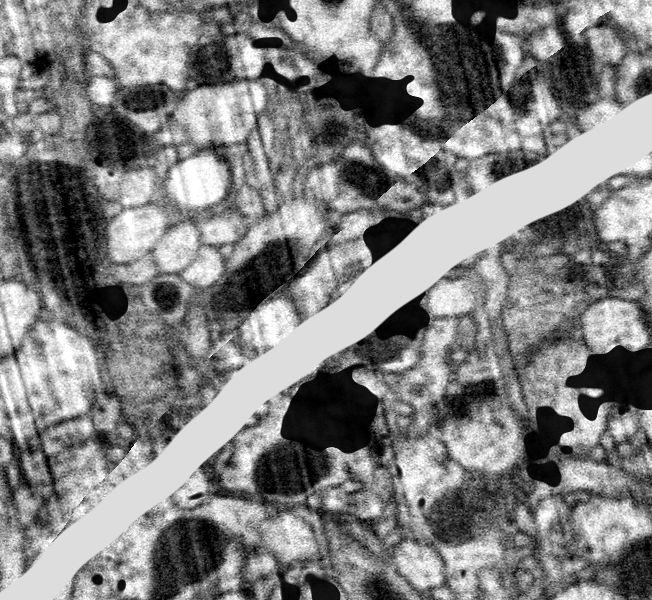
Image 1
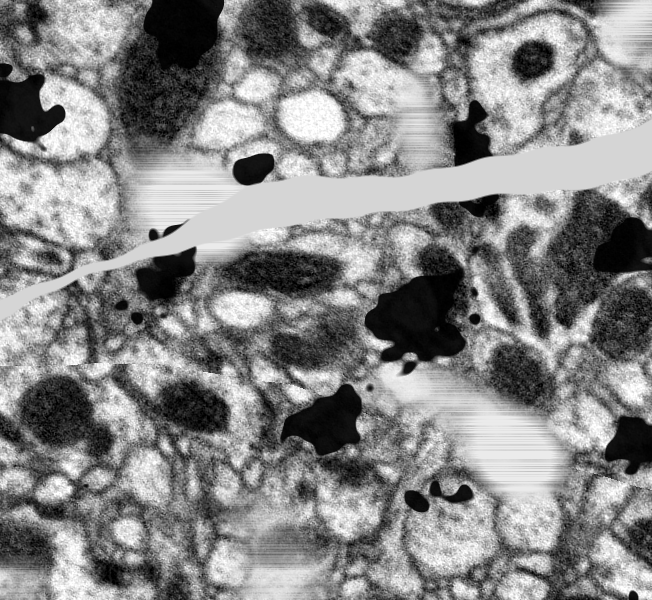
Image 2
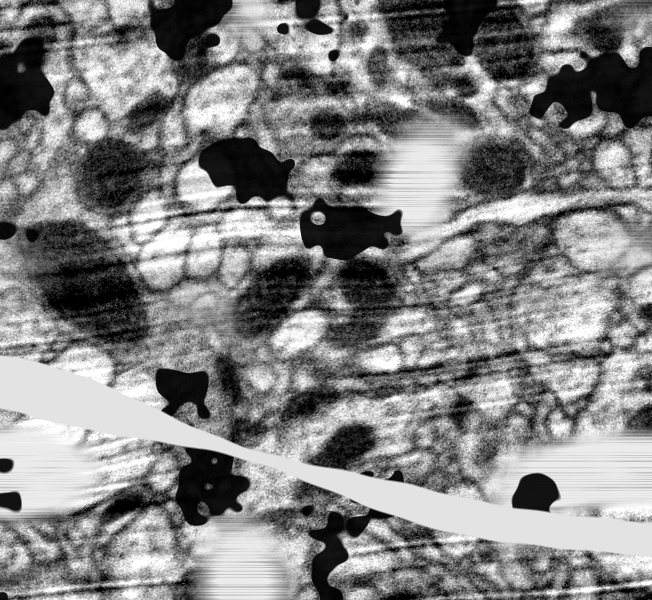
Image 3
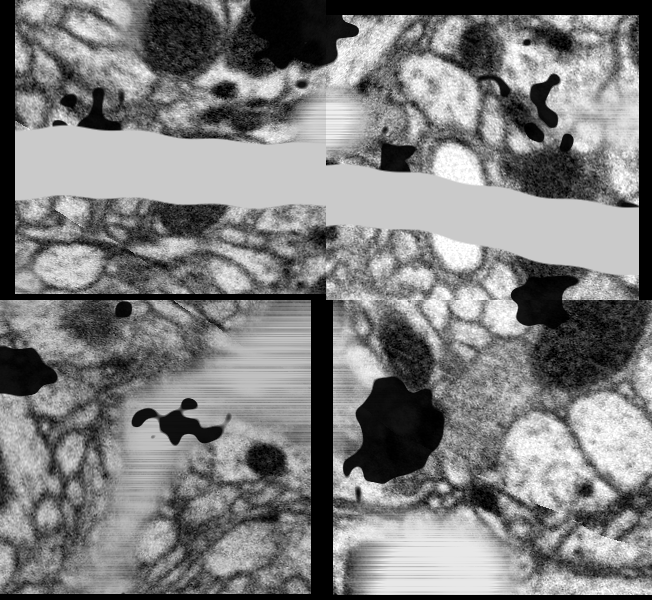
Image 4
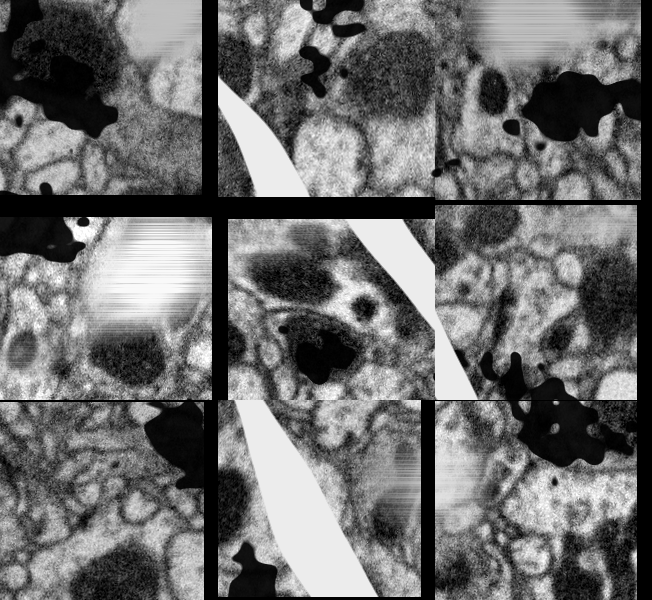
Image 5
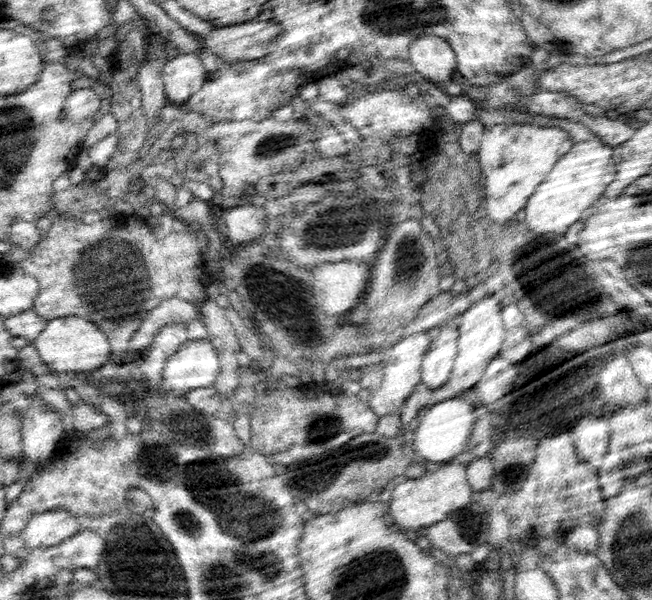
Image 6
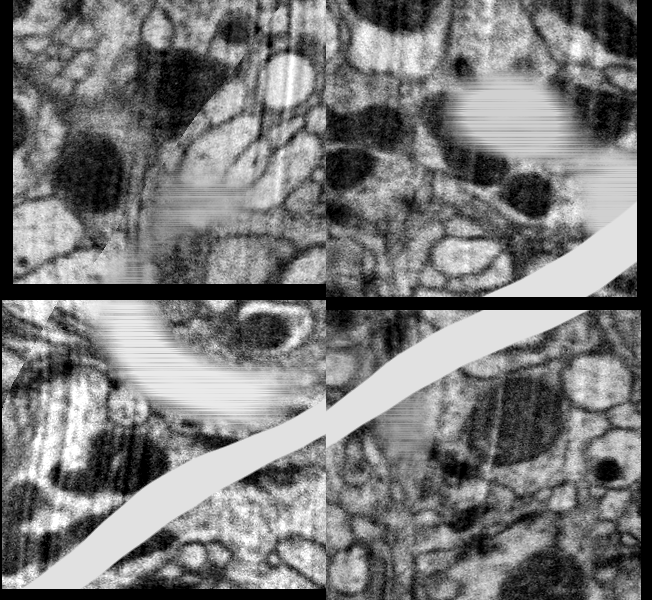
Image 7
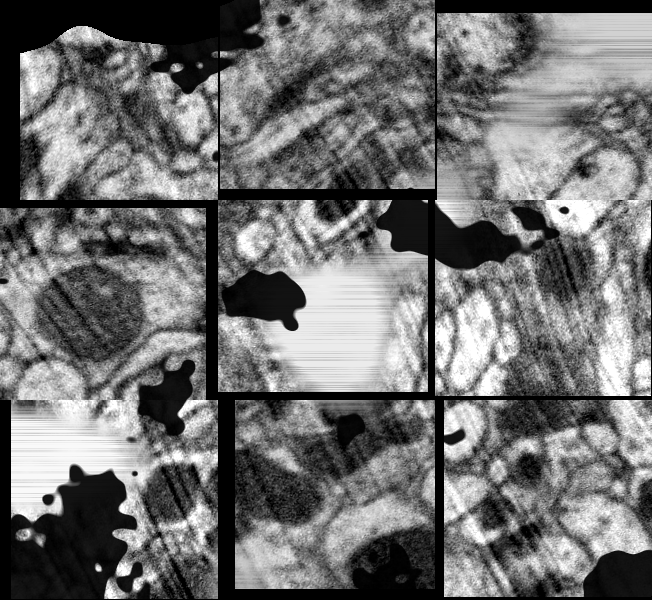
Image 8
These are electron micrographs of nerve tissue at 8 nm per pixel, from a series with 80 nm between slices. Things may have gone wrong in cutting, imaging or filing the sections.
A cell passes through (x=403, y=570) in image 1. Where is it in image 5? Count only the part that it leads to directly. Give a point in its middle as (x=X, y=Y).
(x=572, y=195)

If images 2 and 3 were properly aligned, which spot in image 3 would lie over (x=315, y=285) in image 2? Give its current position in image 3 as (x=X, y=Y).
(x=312, y=271)

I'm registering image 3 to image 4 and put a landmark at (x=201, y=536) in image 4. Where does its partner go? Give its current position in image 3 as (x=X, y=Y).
(x=409, y=536)

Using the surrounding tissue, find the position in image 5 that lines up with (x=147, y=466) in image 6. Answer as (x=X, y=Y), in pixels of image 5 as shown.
(x=407, y=340)

